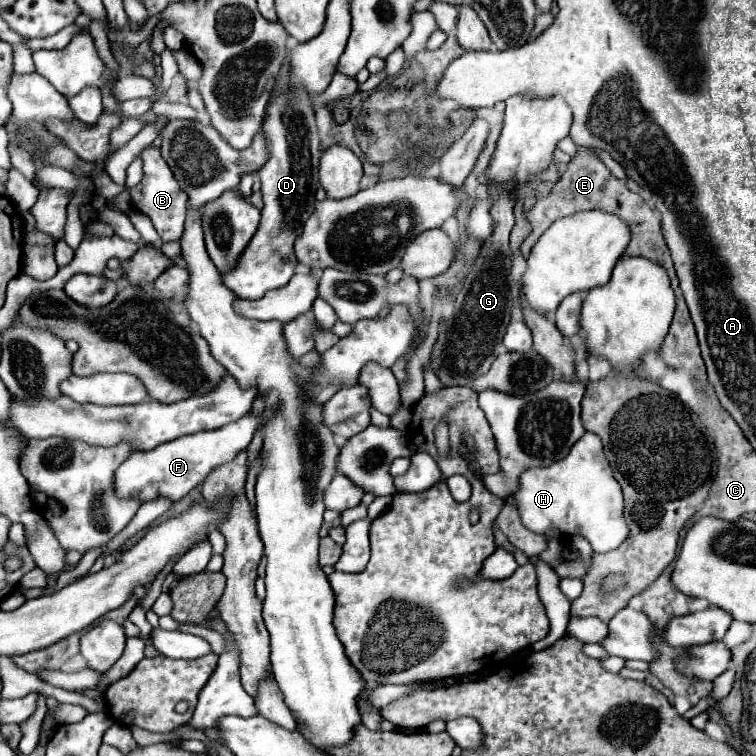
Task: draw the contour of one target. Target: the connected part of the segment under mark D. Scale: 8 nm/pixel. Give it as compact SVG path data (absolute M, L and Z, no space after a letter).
M283 91L269 103L269 117L263 123L263 131L269 139L269 161L259 171L261 193L265 207L261 209L261 225L251 239L249 247L229 275L223 275L223 283L235 291L241 299L261 299L271 289L281 289L295 273L297 257L293 243L303 233L305 221L315 211L315 193L319 187L319 135L315 125L315 111L311 97L299 91Z

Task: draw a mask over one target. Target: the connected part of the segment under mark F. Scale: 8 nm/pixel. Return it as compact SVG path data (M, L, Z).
M247 413L247 417L229 423L227 427L179 437L151 451L133 451L115 471L115 479L113 479L115 495L119 499L135 499L139 503L155 501L159 497L169 501L179 501L191 489L201 485L215 467L229 463L235 459L237 453L247 451L255 431L261 429L263 425L265 425L265 415L255 417L253 413Z

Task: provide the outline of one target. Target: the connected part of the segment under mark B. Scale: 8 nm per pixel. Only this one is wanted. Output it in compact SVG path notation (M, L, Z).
M147 147L141 153L141 159L143 159L145 175L143 175L143 181L131 189L133 209L145 213L151 219L151 223L157 229L163 243L179 241L183 235L183 223L187 217L187 193L183 193L183 189L179 187L179 181L173 177L173 173L167 167L167 163L163 161L159 149Z

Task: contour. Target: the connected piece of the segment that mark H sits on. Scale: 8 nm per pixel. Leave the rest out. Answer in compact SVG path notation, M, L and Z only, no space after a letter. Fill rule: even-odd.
M585 433L565 459L543 469L535 467L525 471L515 499L519 503L521 521L527 529L535 533L559 529L565 535L583 535L595 553L613 551L629 535L623 517L623 493L607 463L601 439L595 433Z

